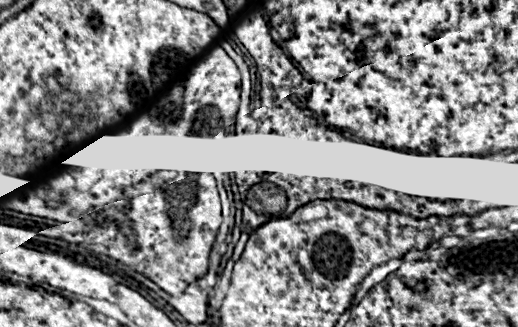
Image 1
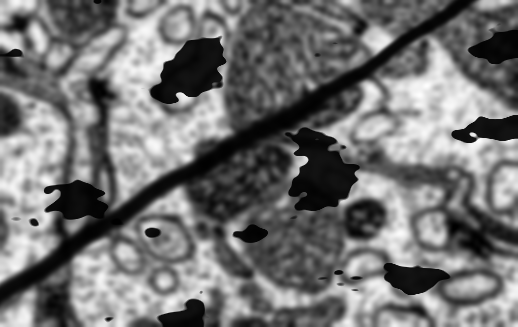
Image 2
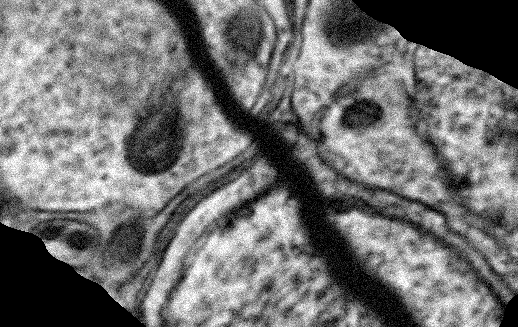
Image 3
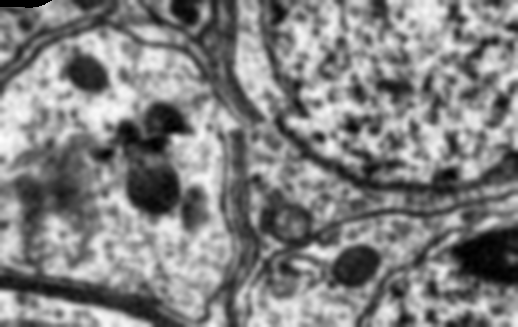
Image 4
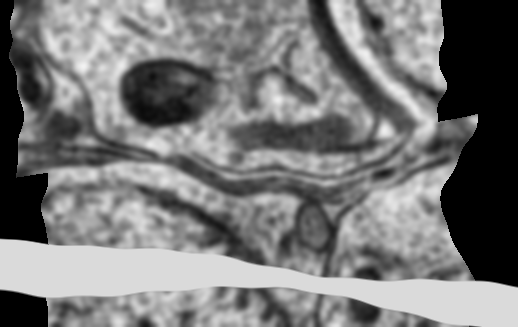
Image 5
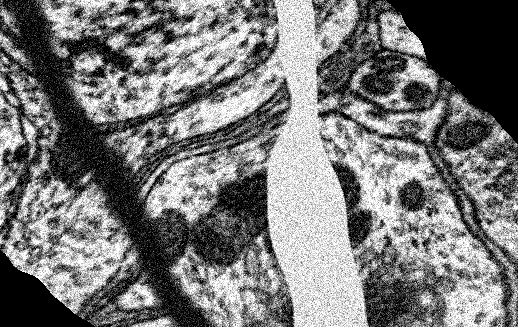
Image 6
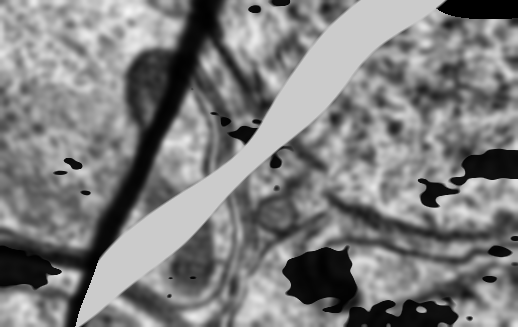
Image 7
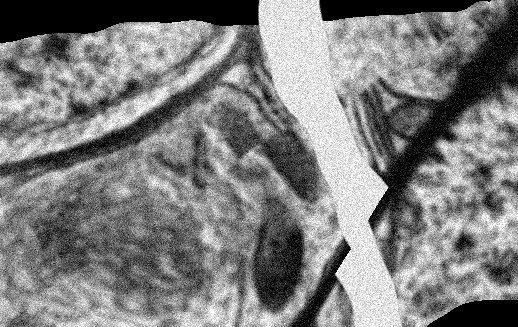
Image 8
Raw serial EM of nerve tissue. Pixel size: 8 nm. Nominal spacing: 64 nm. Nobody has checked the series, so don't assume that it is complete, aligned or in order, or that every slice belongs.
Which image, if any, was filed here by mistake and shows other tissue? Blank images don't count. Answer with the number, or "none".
2

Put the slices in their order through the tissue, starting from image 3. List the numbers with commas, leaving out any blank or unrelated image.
3, 7, 5, 8, 1, 6, 4

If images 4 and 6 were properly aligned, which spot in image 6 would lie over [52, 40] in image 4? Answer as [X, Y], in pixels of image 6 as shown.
[447, 190]

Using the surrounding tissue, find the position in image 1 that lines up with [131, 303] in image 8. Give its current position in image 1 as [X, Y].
[45, 76]

